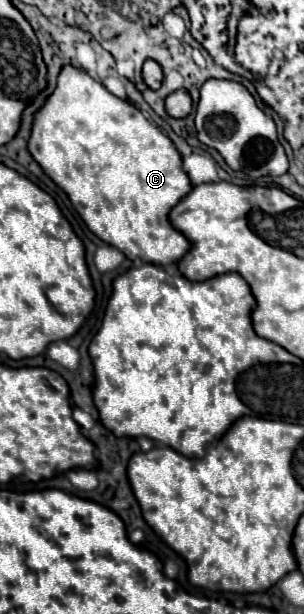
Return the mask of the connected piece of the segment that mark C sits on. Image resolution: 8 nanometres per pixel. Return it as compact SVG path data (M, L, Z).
M62 66L60 74L58 74L58 82L56 82L54 92L46 98L46 102L42 104L42 108L34 114L32 134L30 134L30 140L28 140L28 152L30 152L32 158L42 166L42 170L46 172L46 176L50 176L50 180L52 180L56 186L60 186L60 188L68 194L72 206L76 208L76 212L80 214L80 218L86 222L86 226L88 226L100 240L104 240L104 242L108 242L108 244L114 244L118 250L122 250L122 254L124 254L128 260L142 260L142 262L158 264L158 266L168 266L168 264L176 264L176 262L186 254L186 250L190 248L190 242L188 242L180 232L176 232L176 230L170 226L170 222L168 222L168 212L170 212L170 208L174 208L174 206L190 192L190 188L192 188L190 178L188 178L186 172L182 170L182 158L180 158L178 150L174 148L172 140L170 140L164 132L160 132L148 118L144 118L144 114L142 114L132 102L122 100L122 98L110 94L98 80L90 78L84 70L78 70L78 68L74 68L74 66Z

